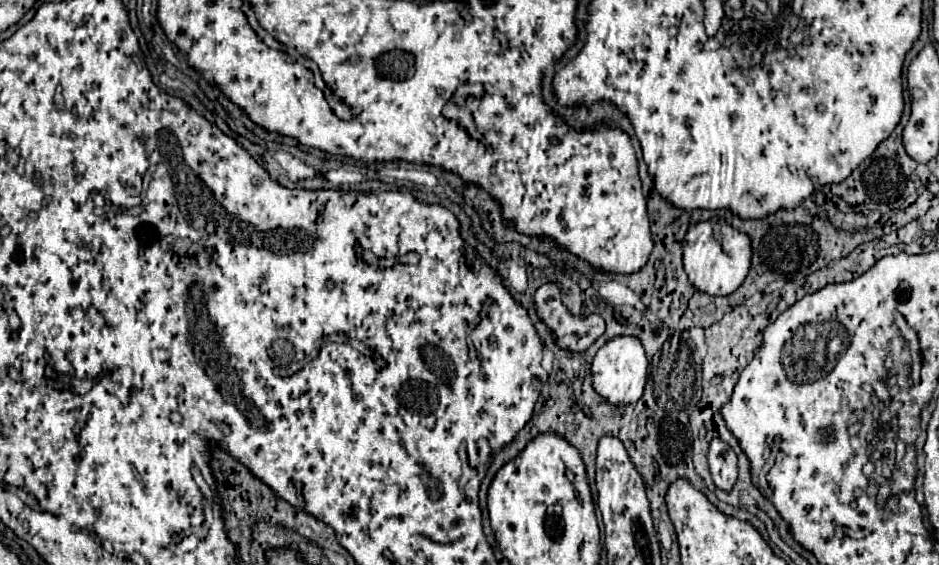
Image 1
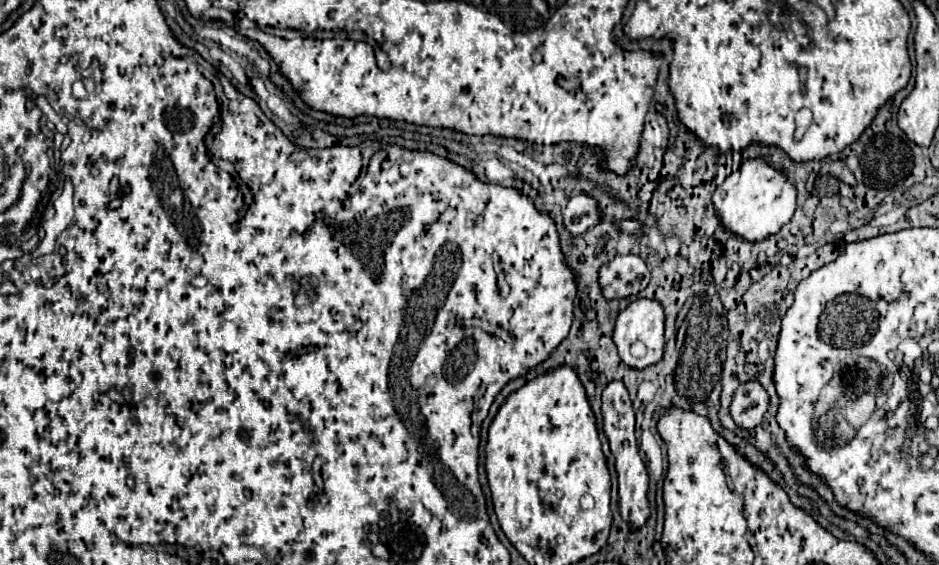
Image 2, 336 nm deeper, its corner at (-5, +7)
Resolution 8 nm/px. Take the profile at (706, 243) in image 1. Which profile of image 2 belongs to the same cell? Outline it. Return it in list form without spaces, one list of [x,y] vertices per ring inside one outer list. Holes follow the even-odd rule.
[[[762,157],[742,161],[738,175],[738,181],[724,181],[724,185],[720,185],[712,197],[722,223],[728,227],[728,231],[736,231],[736,235],[746,241],[762,241],[764,237],[778,233],[796,211],[794,183]]]

